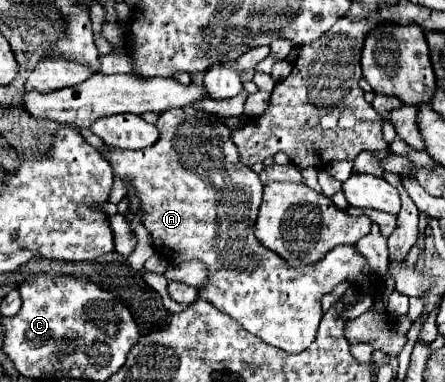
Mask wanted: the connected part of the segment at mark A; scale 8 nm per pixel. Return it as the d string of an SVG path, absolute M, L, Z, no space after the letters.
M195 107L167 109L155 123L161 137L157 145L141 151L119 151L111 149L103 153L113 165L113 173L129 179L137 191L143 207L143 225L155 241L155 251L159 251L167 261L203 261L209 269L209 285L201 289L201 295L211 301L219 311L231 315L249 333L257 335L265 343L279 347L287 353L305 351L317 335L321 321L321 299L331 293L341 281L361 285L367 289L367 281L375 279L369 273L365 257L355 249L355 245L345 245L329 251L323 261L307 269L291 269L275 253L261 247L253 235L253 211L259 211L263 183L259 175L241 165L237 157L237 147L229 141L229 127L213 115L207 115Z

